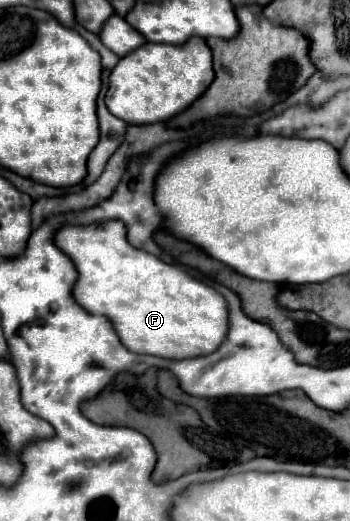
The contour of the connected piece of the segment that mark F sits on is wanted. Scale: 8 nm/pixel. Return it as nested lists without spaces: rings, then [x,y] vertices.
[[[104,220],[88,226],[64,224],[56,230],[54,244],[66,252],[78,270],[78,280],[72,288],[74,300],[90,314],[106,316],[120,342],[134,354],[150,354],[168,360],[184,360],[210,354],[226,338],[226,300],[214,288],[188,276],[182,268],[166,264],[156,256],[134,248],[126,240],[126,226],[120,220]]]

